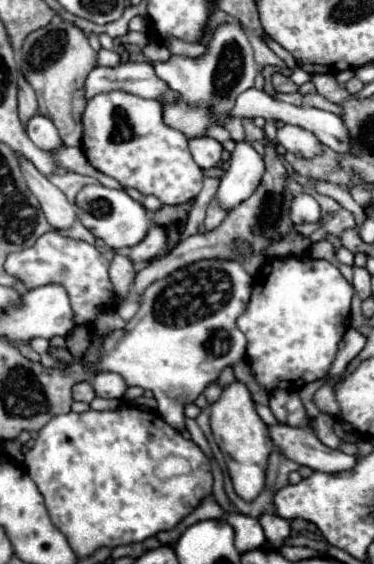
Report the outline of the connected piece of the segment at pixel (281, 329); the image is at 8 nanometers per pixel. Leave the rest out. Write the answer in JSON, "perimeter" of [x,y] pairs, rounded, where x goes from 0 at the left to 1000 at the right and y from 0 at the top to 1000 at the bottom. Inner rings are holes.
{"perimeter":[[[751,456],[719,463],[682,491],[676,523],[660,551],[634,566],[639,583],[660,598],[660,633],[682,676],[709,693],[725,697],[735,690],[805,693],[821,679],[864,668],[896,637],[901,612],[917,590],[928,587],[939,527],[944,527],[944,509],[912,488],[912,480],[880,463],[858,463],[858,459],[810,463],[799,456]]]}

